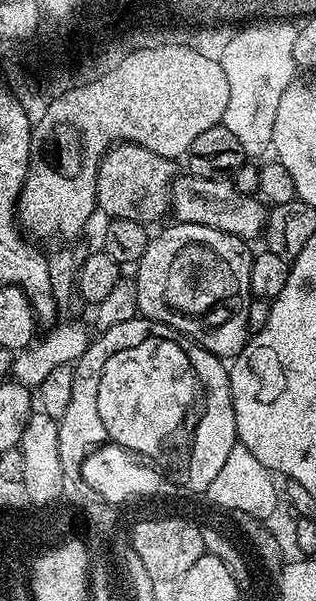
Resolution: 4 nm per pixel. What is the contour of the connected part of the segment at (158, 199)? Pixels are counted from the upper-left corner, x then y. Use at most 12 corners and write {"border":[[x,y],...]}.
{"border":[[114,143],[94,176],[110,219],[158,221],[175,162]]}

